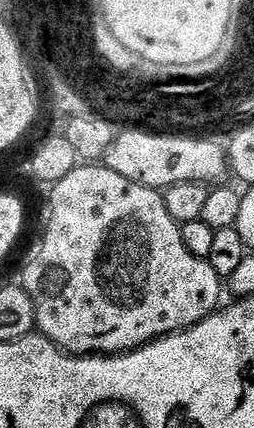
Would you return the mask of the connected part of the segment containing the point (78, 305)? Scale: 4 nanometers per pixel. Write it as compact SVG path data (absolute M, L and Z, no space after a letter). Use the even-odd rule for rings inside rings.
M83 163L65 175L50 190L51 193L51 218L47 221L47 230L43 238L27 253L27 281L25 288L35 301L35 323L38 332L48 337L59 349L67 353L74 353L77 357L90 357L92 355L118 355L131 353L142 345L149 345L160 337L168 337L171 333L182 333L184 329L191 329L200 325L220 308L219 296L225 293L224 282L213 271L207 258L193 255L189 247L185 247L185 239L179 222L169 215L169 207L165 205L163 193L158 189L150 189L141 183L133 183L125 179L125 175L117 175L117 171L108 169L103 163Z

